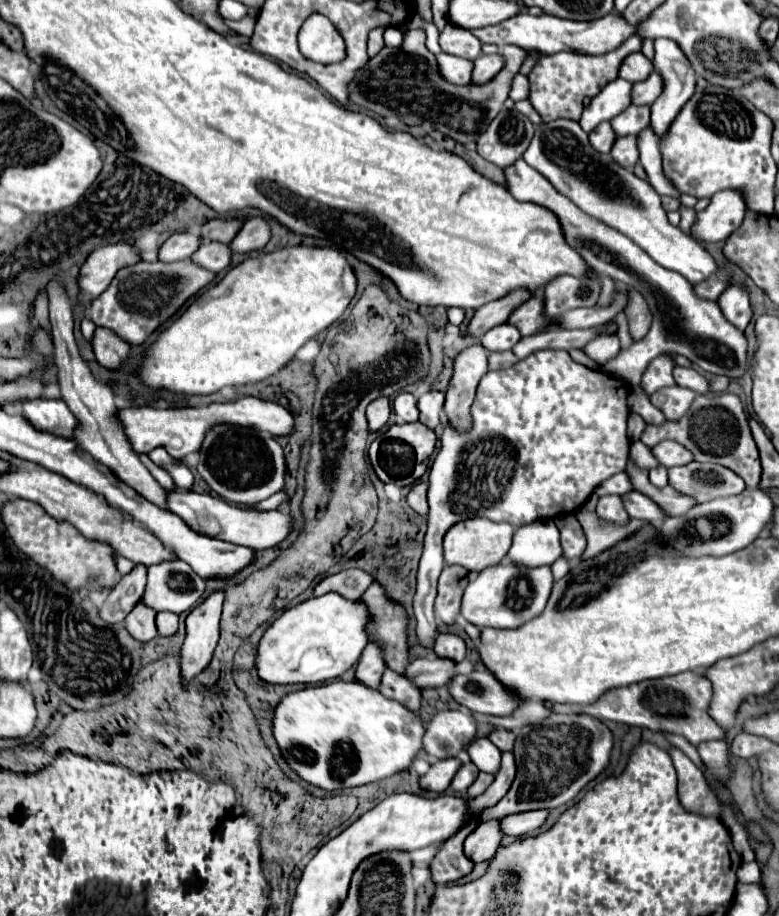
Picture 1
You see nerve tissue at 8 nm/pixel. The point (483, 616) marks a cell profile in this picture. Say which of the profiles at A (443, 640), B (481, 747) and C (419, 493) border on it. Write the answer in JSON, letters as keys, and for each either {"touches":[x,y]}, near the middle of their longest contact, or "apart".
{"A":"apart","B":"apart","C":"apart"}

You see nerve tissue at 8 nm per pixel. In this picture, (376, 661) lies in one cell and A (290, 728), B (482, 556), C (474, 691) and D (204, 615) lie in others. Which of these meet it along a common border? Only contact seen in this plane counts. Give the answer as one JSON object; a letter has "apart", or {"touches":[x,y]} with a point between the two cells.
{"A":{"touches":[365,685]},"B":"apart","C":"apart","D":"apart"}

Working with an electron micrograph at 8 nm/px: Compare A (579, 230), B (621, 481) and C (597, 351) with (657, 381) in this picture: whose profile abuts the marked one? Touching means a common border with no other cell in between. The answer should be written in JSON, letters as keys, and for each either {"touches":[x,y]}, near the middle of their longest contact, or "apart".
{"A":{"touches":[650,362]},"B":"apart","C":"apart"}

